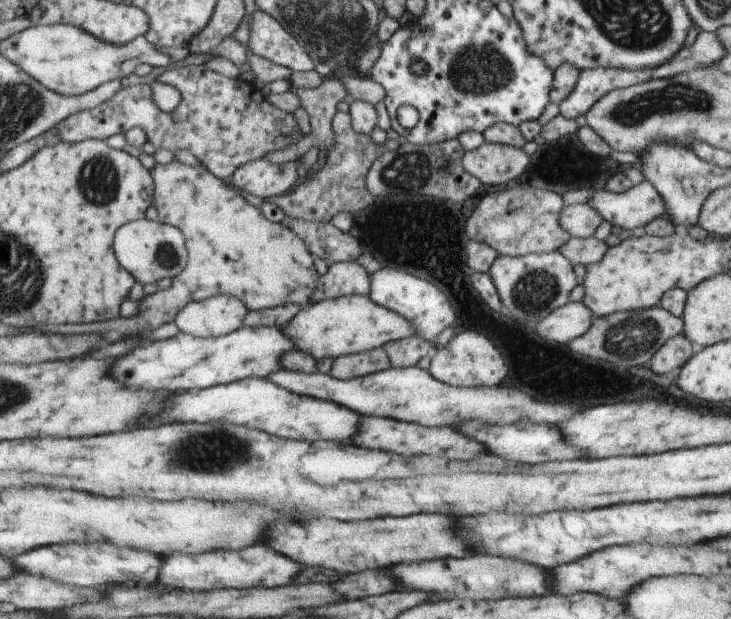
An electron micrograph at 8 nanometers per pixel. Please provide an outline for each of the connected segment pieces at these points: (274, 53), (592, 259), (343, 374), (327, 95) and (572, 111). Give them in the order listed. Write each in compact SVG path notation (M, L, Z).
M261 10L255 12L248 49L292 72L315 70L306 50L276 22L276 18Z
M572 237L569 243L564 244L558 251L574 265L592 265L605 258L609 250L606 241L595 237Z
M382 347L364 353L343 355L334 360L330 375L339 380L349 380L375 374L392 367L388 358Z
M324 80L319 88L296 89L291 91L298 94L301 106L310 115L310 134L302 136L300 140L293 141L289 147L290 161L297 162L311 148L318 150L333 147L332 120L337 114L338 103L344 101L347 92L343 80Z
M592 68L580 72L574 90L558 104L560 114L566 119L578 118L594 108L598 100L611 91L633 87L654 78L652 70L632 70L620 68Z

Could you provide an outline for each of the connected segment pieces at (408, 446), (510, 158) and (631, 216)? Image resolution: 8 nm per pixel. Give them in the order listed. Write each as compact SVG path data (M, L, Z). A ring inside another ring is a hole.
M364 415L361 420L362 428L358 432L360 440L368 442L368 448L376 448L376 450L390 450L390 452L398 452L402 456L418 456L418 454L426 454L426 456L440 456L446 454L456 458L456 460L470 460L470 458L478 458L480 454L486 452L486 448L476 442L470 440L468 436L464 436L458 430L452 428L424 428L420 424L406 424L406 422L398 422L398 420L390 420L390 418L372 418L371 415Z
M484 142L480 148L476 150L466 151L462 158L463 168L474 177L477 177L481 184L490 184L494 186L502 186L506 182L510 182L510 178L518 176L528 164L528 156L518 150L518 148L509 145L500 145Z
M648 180L624 193L600 189L593 192L588 205L603 217L603 221L621 229L646 227L656 216L667 214L665 200Z

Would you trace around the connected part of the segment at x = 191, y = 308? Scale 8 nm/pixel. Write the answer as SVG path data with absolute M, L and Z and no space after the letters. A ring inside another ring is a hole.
M217 295L190 304L176 322L183 333L194 337L222 337L243 327L249 312L234 296Z

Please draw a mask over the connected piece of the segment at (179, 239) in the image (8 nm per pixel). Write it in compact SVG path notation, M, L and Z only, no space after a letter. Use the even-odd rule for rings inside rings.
M141 219L124 226L122 232L118 232L116 248L122 264L126 264L126 269L143 286L151 283L160 284L168 278L175 280L189 266L190 254L185 233L175 225L164 221Z

